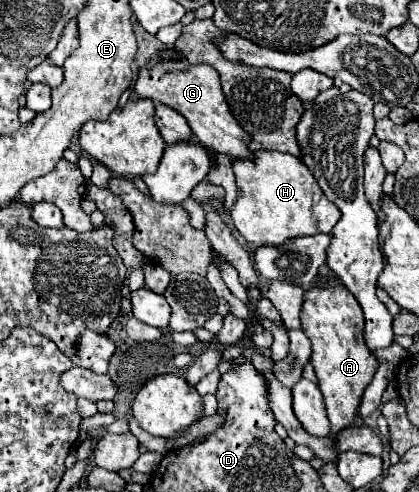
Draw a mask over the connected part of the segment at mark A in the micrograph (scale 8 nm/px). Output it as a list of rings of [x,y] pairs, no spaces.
[[[331,275],[325,281],[317,279],[315,287],[305,291],[301,323],[303,333],[313,345],[311,365],[315,367],[315,375],[319,379],[319,389],[325,399],[331,431],[337,433],[355,423],[363,389],[369,385],[379,365],[363,341],[363,311],[353,293],[343,287],[335,275]]]

